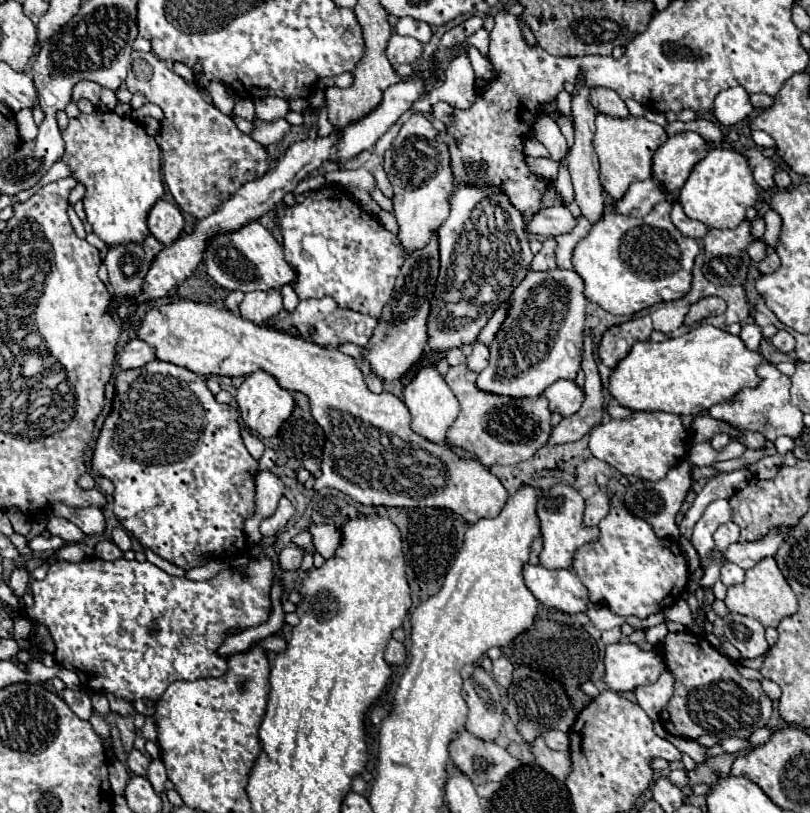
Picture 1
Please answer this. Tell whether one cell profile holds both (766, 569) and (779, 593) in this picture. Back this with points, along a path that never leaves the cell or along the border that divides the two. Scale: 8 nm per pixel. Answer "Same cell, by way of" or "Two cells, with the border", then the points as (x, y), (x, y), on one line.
Same cell, by way of (769, 582)

